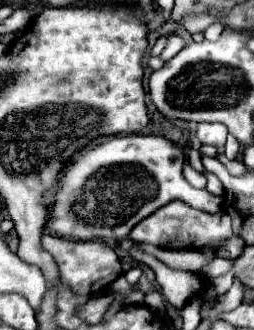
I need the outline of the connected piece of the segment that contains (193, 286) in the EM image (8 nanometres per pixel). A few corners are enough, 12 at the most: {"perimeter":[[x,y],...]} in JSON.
{"perimeter":[[138,246],[130,256],[154,270],[164,298],[182,308],[200,294],[198,274],[172,270]]}

